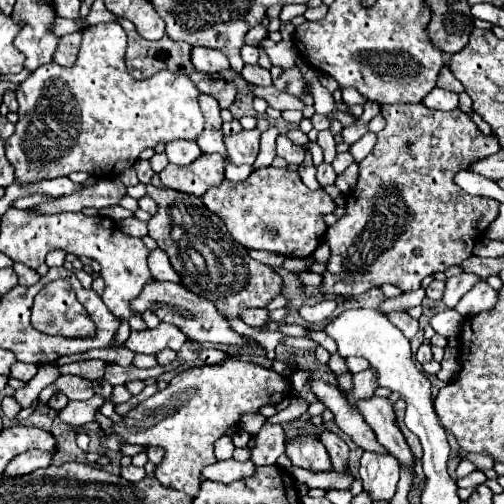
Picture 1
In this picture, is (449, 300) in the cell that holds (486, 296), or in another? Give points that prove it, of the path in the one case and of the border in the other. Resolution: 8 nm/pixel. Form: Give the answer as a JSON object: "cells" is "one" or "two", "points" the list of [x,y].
{"cells":"two","points":[[455,309],[457,307],[457,304],[459,303],[459,300],[461,300],[461,298],[477,282],[479,282],[479,280],[482,279]]}

